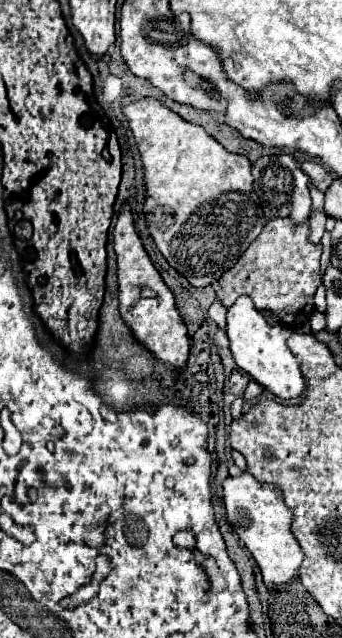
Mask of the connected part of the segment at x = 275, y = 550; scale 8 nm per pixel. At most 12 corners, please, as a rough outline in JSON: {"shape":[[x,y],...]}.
{"shape":[[224,481],[230,525],[266,587],[288,583],[304,555],[278,485]]}

